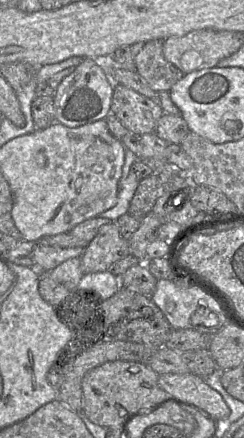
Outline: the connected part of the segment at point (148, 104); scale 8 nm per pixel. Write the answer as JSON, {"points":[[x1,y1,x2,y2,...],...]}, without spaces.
{"points":[[116,84,110,114,116,116,128,131,143,135,155,133,158,120,164,111,158,101]]}

